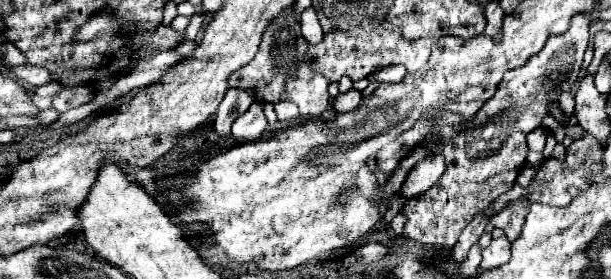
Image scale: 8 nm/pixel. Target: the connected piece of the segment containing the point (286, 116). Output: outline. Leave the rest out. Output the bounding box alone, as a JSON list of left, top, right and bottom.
[274,101,299,122]

